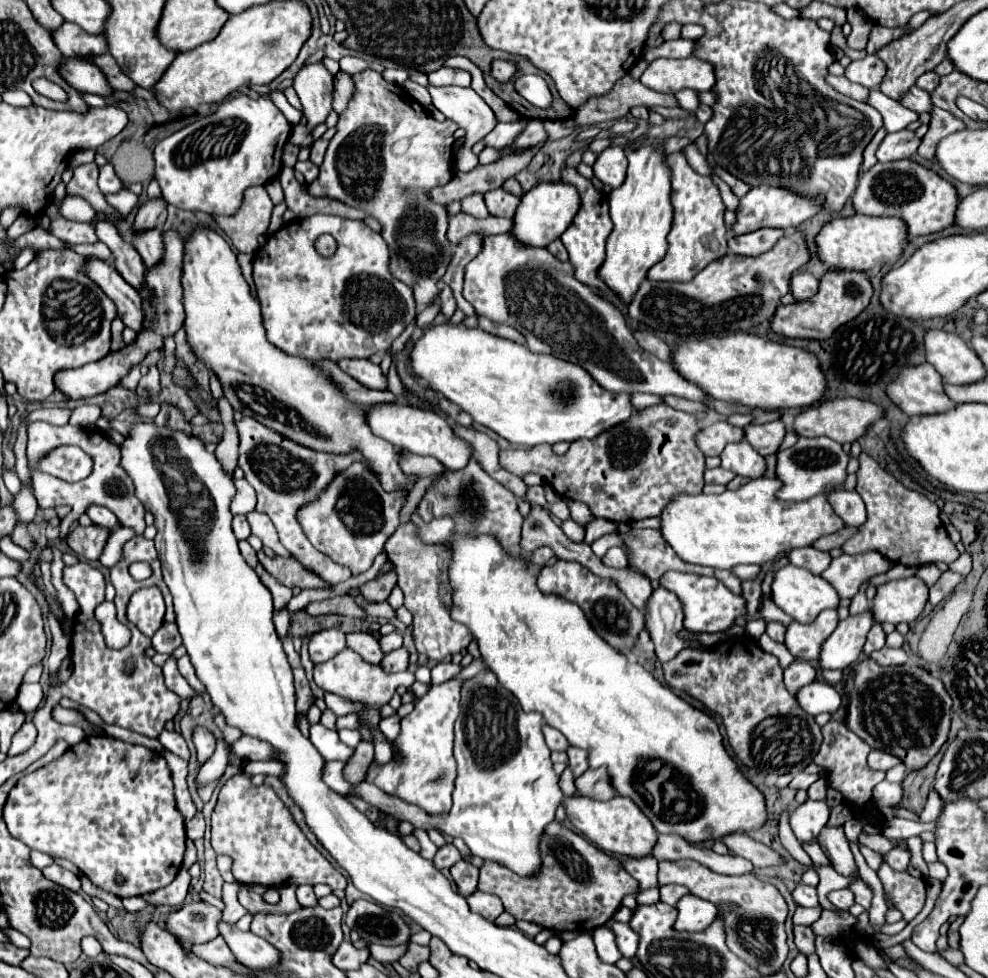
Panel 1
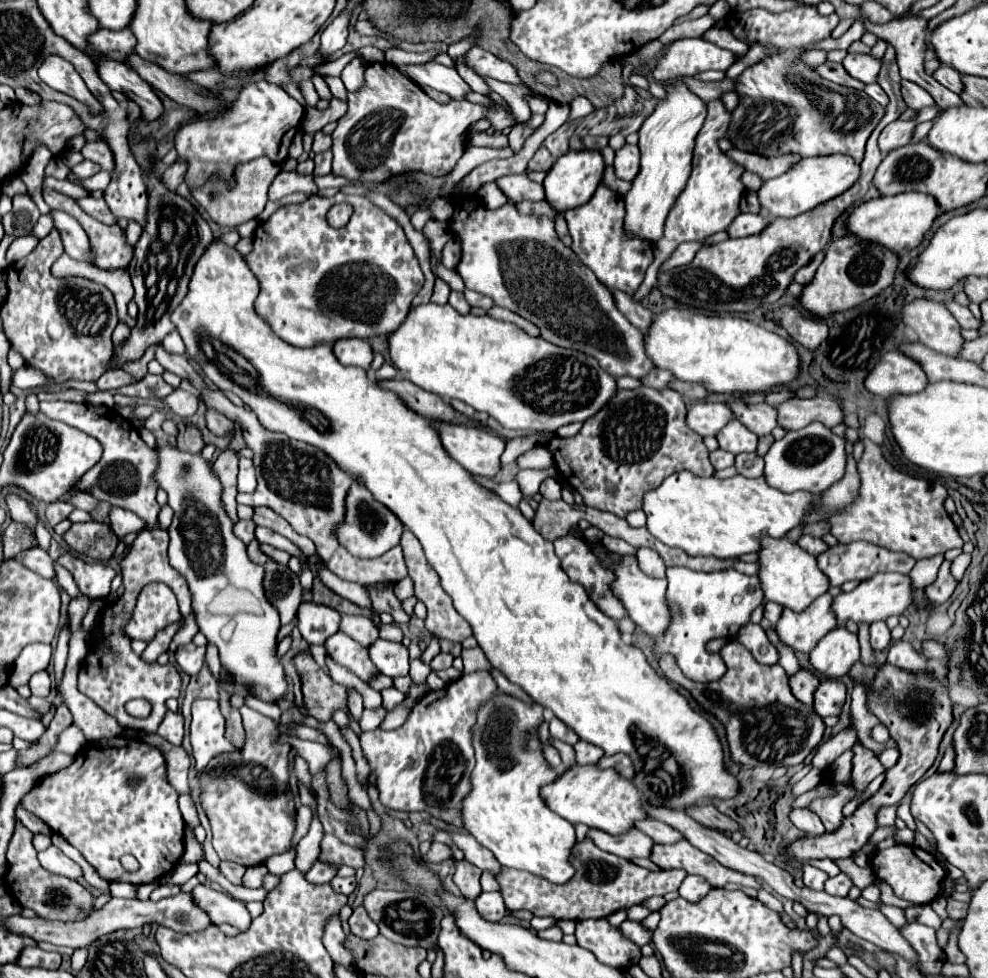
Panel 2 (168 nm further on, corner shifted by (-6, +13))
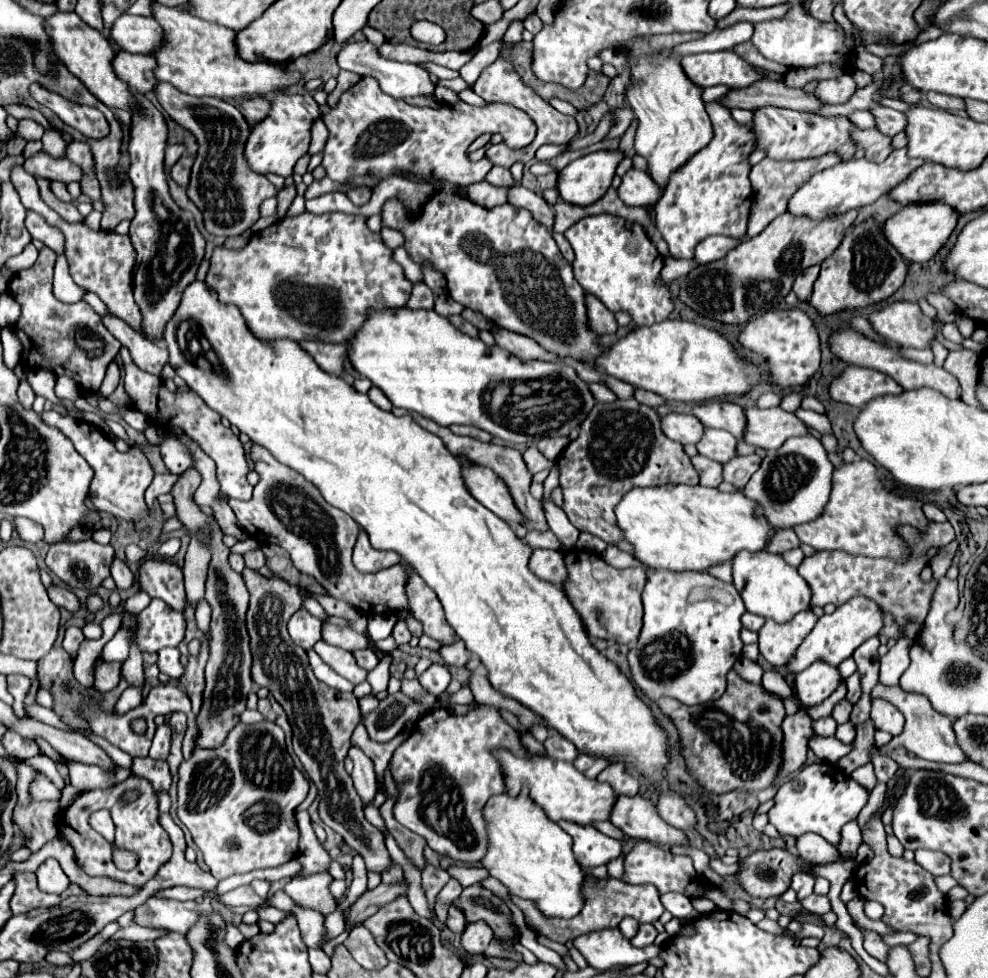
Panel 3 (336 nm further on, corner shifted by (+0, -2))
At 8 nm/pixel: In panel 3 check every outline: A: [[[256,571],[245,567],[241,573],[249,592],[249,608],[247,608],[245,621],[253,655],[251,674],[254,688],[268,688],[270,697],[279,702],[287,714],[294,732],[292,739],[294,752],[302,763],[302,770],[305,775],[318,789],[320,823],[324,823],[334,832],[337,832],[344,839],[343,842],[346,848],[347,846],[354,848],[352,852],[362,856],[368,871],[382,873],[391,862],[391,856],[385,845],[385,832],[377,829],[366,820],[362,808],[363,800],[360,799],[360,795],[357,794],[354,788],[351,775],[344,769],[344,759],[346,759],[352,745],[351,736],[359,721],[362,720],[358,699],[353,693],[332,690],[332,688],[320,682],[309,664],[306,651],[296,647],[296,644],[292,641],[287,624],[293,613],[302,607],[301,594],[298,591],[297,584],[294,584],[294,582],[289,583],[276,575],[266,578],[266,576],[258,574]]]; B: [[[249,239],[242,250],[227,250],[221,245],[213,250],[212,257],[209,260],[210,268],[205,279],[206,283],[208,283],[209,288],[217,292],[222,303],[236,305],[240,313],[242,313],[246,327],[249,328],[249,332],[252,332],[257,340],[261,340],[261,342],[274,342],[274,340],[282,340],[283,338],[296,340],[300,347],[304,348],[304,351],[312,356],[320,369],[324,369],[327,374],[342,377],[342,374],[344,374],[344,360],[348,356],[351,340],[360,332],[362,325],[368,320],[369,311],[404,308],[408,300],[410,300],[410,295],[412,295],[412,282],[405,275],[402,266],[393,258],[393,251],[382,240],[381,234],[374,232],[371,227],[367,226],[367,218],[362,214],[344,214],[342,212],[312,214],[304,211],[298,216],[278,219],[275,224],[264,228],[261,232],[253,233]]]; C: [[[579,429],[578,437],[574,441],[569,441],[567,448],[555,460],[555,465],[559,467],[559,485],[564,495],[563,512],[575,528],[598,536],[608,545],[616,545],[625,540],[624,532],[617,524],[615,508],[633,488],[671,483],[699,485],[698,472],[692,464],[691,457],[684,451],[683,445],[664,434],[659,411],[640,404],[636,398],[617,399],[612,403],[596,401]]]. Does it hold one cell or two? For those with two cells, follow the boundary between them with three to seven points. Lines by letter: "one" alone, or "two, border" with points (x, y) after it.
A: one
B: two, border (298, 342), (305, 339), (317, 339), (326, 343), (343, 343), (348, 348)
C: one

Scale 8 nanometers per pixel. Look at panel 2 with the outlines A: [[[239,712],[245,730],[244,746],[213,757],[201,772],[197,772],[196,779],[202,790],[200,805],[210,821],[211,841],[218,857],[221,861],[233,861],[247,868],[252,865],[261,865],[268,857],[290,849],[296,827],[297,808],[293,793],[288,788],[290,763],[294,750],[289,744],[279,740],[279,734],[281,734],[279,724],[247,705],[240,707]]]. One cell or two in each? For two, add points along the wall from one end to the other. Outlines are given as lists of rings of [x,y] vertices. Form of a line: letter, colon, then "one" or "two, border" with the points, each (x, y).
A: one

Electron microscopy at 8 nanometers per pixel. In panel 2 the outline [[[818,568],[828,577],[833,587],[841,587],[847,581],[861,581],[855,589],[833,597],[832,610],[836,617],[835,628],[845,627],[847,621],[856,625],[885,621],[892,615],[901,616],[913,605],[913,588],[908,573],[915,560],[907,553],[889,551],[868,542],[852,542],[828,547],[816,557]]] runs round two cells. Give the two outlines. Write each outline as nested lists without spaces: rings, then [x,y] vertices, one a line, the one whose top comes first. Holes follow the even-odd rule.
[[[852,542],[828,547],[816,557],[818,568],[828,577],[833,587],[841,587],[847,581],[865,581],[880,572],[895,572],[908,575],[913,569],[915,560],[907,553],[889,551],[884,547],[868,542]]]
[[[880,572],[870,579],[861,581],[855,589],[843,592],[833,597],[832,610],[836,617],[835,628],[845,627],[847,621],[856,625],[885,621],[892,615],[901,616],[905,610],[913,605],[913,588],[910,576],[895,572]]]

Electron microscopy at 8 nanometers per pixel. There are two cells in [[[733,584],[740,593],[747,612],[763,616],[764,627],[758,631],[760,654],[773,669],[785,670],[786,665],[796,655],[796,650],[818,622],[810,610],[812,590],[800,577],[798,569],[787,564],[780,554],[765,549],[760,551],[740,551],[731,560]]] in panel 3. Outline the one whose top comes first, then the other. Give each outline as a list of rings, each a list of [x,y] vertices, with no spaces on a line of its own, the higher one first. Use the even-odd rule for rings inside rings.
[[[765,549],[760,551],[740,551],[731,560],[733,584],[740,593],[747,612],[786,623],[798,612],[811,608],[812,590],[800,577],[798,569],[787,564],[780,554]]]
[[[810,609],[798,612],[786,623],[765,619],[764,627],[757,632],[760,654],[773,669],[784,671],[818,620]]]

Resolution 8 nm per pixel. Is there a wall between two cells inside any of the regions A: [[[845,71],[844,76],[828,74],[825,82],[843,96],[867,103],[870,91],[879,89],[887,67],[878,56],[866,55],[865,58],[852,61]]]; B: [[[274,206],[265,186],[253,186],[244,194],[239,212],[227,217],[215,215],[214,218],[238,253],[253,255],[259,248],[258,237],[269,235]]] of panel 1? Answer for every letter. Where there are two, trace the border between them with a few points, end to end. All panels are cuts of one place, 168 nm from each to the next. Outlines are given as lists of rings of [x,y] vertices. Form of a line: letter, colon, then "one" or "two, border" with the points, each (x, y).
A: two, border (844, 77), (858, 84), (865, 85), (870, 90)
B: one

